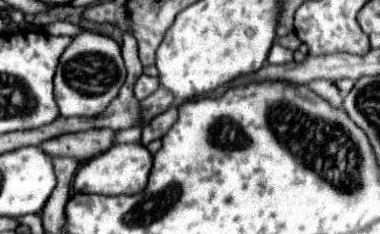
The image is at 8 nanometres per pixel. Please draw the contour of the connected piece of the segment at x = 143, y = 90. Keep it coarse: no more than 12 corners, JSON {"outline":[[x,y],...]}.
{"outline":[[143,73],[135,83],[135,97],[141,99],[155,93],[157,77]]}

